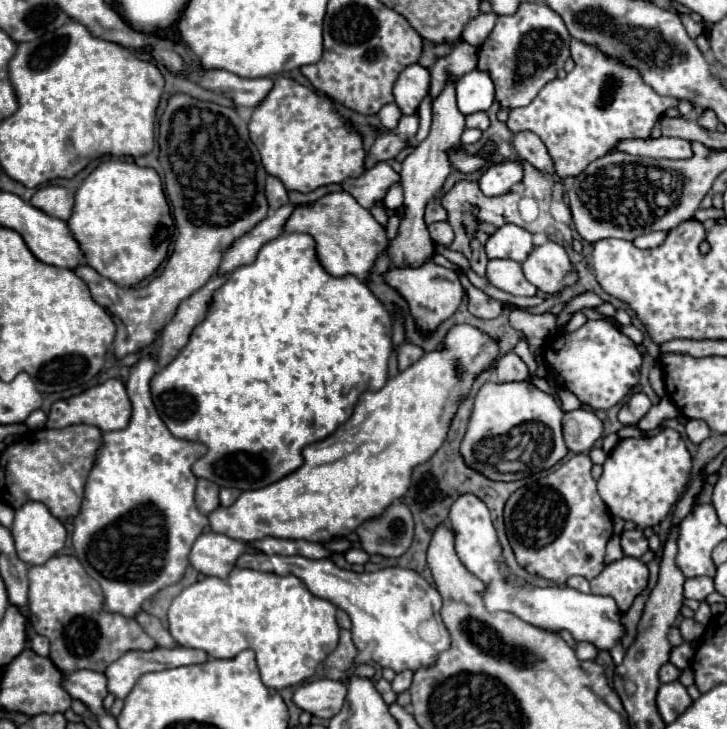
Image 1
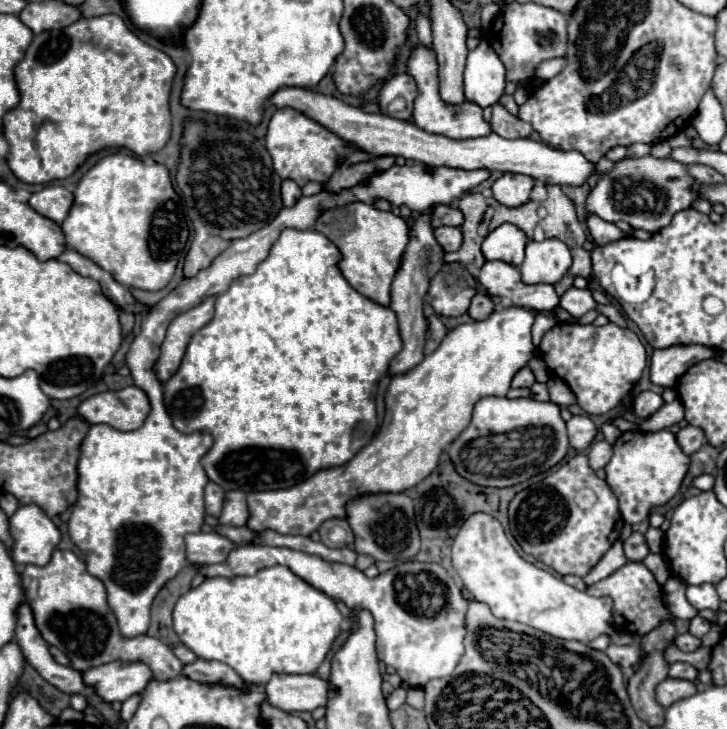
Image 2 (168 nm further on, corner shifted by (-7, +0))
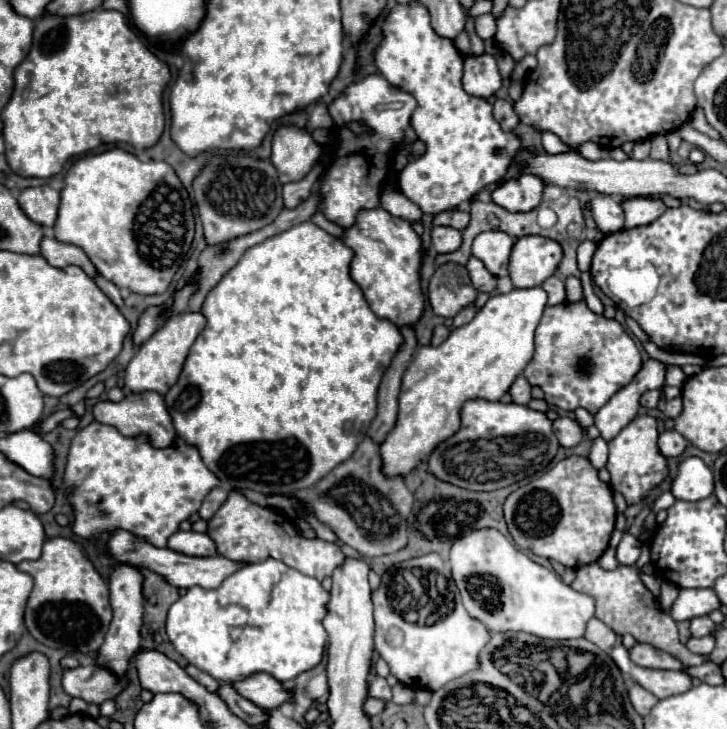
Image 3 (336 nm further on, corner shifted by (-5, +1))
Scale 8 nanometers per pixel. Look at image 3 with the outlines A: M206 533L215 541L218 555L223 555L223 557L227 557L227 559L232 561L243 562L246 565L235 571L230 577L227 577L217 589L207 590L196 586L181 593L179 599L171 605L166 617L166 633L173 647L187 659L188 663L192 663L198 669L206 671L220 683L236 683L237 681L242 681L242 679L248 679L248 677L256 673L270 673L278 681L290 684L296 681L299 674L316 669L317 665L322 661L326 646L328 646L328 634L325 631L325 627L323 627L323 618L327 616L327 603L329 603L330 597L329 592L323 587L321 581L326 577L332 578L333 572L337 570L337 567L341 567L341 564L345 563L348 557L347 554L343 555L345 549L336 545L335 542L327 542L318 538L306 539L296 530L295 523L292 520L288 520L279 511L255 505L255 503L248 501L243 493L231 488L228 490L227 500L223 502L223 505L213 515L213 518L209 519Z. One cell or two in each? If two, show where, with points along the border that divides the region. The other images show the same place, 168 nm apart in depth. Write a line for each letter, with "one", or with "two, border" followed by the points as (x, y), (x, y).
A: two, border (246, 564), (271, 557), (300, 570), (308, 576), (313, 576), (320, 582)

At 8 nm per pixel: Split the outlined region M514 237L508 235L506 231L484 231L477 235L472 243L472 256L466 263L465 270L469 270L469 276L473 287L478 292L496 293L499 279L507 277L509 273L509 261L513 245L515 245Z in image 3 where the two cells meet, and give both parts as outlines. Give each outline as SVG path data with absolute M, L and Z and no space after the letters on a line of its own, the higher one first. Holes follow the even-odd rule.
M484 231L472 243L472 256L479 259L493 275L507 277L514 237L506 231Z
M471 256L464 269L469 270L473 287L478 292L496 293L500 277L493 275L479 259Z

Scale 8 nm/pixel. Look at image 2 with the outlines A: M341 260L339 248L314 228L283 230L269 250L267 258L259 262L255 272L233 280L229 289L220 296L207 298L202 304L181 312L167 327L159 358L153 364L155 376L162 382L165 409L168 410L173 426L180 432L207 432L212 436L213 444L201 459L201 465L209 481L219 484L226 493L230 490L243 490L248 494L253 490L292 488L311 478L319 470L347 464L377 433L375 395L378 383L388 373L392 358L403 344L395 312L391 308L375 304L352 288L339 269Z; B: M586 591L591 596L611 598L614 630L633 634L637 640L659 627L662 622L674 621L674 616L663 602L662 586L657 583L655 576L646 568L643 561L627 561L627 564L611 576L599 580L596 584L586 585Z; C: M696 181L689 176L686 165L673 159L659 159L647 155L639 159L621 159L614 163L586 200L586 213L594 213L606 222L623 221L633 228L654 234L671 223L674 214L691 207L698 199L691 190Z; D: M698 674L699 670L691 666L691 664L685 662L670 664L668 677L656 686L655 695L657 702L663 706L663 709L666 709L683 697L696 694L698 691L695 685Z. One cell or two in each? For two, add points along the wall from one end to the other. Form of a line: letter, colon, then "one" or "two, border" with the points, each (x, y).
A: two, border (215, 297), (213, 315), (190, 338), (176, 372), (162, 383)
B: one
C: one
D: two, border (668, 677), (689, 679), (695, 683)

